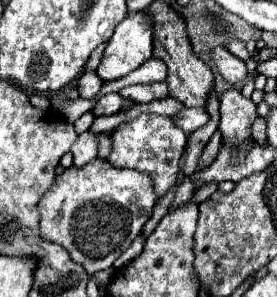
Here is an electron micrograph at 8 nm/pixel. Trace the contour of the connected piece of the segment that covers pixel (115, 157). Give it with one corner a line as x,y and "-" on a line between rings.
139,114
137,118
119,124
111,132
111,154
109,154
107,162
111,166
133,168
133,170
149,174
153,178
153,188
155,188
157,200
161,200
171,188
177,186
179,160
183,156
185,144
187,144
185,132
179,126
175,126
175,122
169,116

